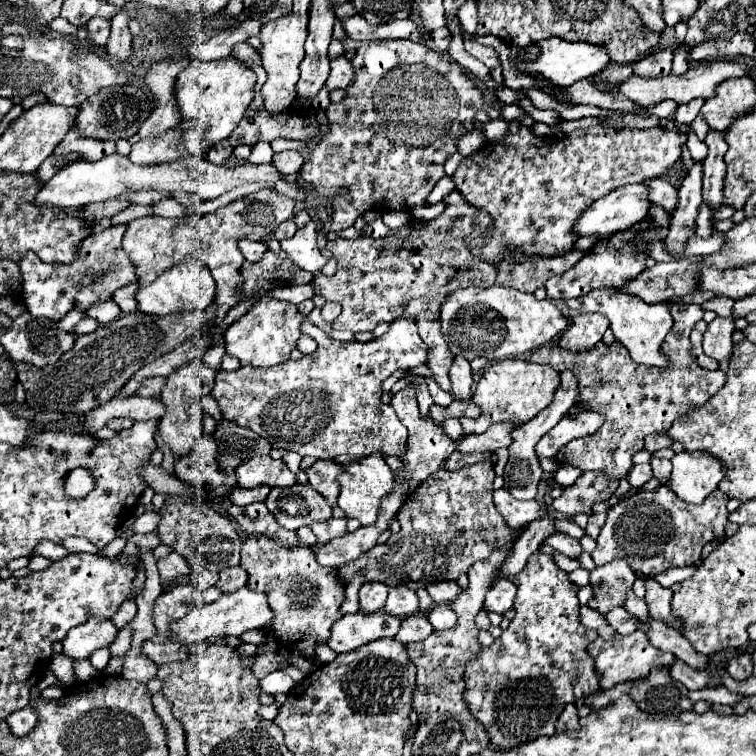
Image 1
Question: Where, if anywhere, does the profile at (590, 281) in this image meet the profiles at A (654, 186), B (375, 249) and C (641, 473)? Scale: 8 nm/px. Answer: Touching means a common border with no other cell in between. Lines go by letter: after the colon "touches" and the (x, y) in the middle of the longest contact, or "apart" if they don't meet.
A: touches (662, 207)
B: touches (565, 270)
C: apart

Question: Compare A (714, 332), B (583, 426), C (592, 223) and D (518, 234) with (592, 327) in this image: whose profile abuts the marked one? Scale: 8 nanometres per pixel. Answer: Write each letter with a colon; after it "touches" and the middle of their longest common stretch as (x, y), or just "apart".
A: apart
B: apart
C: apart
D: apart

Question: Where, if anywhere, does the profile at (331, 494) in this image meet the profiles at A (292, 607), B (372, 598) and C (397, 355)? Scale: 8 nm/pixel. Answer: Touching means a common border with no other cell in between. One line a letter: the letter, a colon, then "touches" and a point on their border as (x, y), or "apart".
A: apart
B: apart
C: touches (324, 459)

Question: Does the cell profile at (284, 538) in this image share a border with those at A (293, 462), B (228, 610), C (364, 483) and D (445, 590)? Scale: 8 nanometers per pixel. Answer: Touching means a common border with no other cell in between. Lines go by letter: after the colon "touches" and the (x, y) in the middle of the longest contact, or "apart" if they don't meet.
A: apart
B: apart
C: apart
D: apart

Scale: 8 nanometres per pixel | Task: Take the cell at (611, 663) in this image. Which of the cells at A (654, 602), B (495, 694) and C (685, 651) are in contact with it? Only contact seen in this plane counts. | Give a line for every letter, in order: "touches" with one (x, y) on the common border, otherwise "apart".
A: apart
B: touches (597, 674)
C: touches (656, 647)

